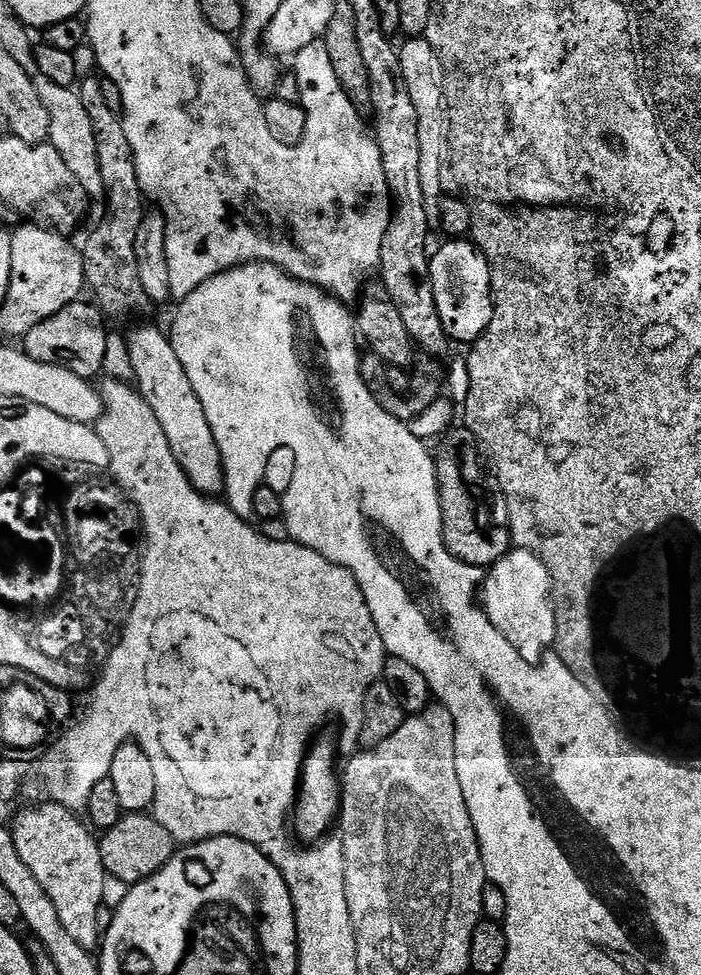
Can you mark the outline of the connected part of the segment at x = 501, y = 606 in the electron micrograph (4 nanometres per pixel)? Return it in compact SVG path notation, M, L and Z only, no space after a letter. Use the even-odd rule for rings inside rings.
M525 548L509 550L497 564L487 569L482 580L482 607L498 634L502 634L502 638L506 638L506 642L510 642L510 646L514 646L514 650L518 650L518 654L526 662L539 664L555 645L556 610L552 603L552 579L548 577L548 567Z

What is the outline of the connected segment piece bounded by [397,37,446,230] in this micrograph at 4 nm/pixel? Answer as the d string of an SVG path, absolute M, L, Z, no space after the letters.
M411 37L405 39L404 44L399 45L397 58L399 60L400 80L404 84L411 105L414 106L415 116L418 120L418 142L419 142L419 186L423 194L423 206L426 210L427 220L431 229L439 229L438 202L443 195L442 165L446 152L446 112L443 107L443 89L438 79L438 68L433 48L425 37Z

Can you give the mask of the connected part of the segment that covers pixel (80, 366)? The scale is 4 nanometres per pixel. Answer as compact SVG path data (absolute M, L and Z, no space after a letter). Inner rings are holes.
M77 302L68 304L58 314L38 322L34 330L30 330L22 338L22 351L34 362L50 362L54 366L62 366L78 378L91 381L92 376L99 377L104 368L104 359L108 356L108 328L106 317L95 303Z

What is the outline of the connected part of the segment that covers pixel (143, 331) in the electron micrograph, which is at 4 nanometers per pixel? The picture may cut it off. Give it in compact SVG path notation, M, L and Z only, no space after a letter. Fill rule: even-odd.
M144 324L129 334L131 379L136 391L146 398L150 410L154 410L154 418L158 418L162 434L166 434L166 442L170 444L170 454L174 454L189 483L202 495L216 498L224 491L224 467L220 462L220 451L214 442L210 424L206 422L202 402L198 402L198 394L194 394L190 378L186 378L186 370L182 370L182 362L178 362L178 354L174 354L171 339L165 333L164 336L152 324Z

